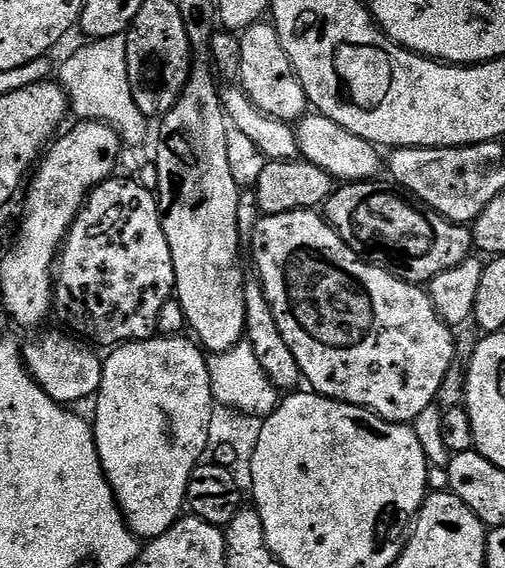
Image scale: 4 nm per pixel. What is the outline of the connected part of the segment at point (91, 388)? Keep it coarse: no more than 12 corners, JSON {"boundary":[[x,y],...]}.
{"boundary":[[63,330],[23,348],[37,385],[61,405],[91,400],[104,365]]}

